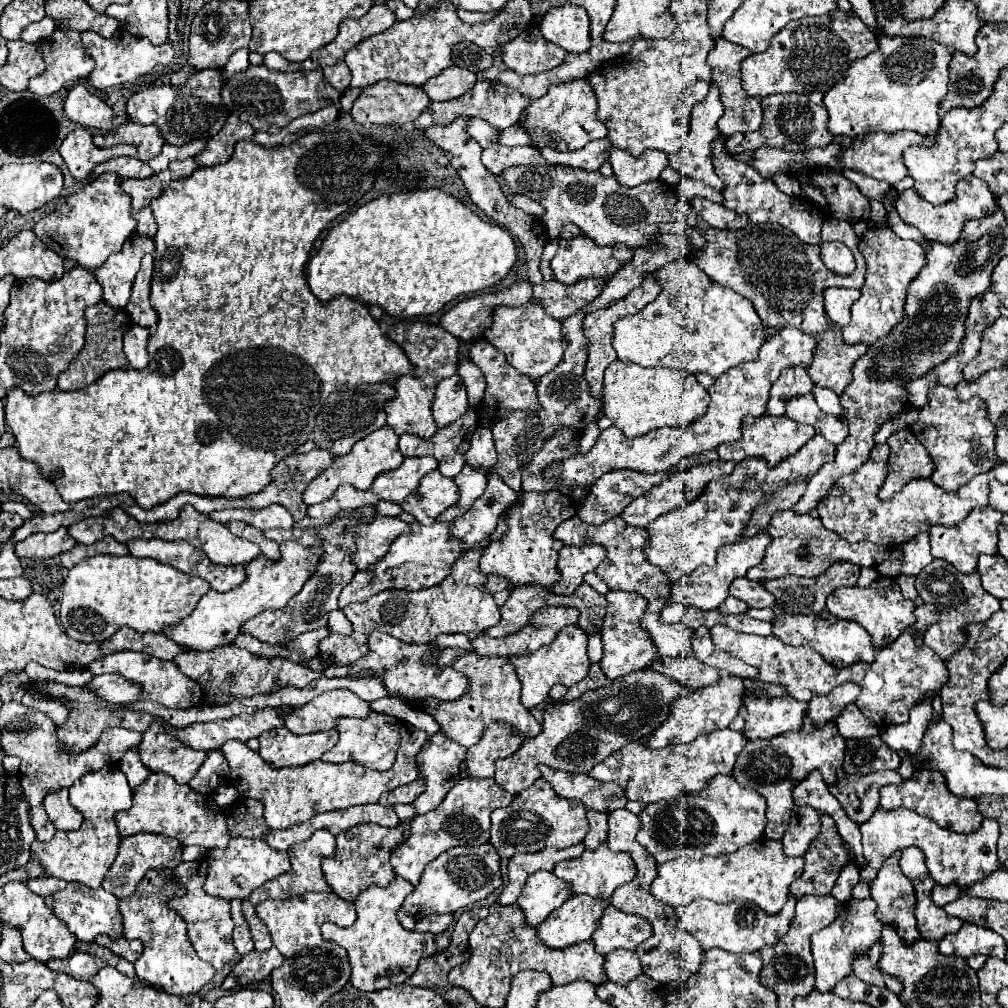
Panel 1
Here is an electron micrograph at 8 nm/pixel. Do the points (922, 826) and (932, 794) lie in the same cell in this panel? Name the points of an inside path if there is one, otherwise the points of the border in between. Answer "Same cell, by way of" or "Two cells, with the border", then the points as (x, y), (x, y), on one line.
Two cells, with the border (880, 807), (884, 809), (909, 809), (917, 812), (917, 814), (927, 816), (927, 818), (936, 822), (941, 828), (961, 834), (973, 834), (979, 828)

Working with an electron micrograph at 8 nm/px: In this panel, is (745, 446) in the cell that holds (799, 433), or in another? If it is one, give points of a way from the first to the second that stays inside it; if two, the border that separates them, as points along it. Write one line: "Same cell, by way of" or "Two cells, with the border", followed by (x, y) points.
Same cell, by way of (779, 441), (761, 443), (756, 450)

